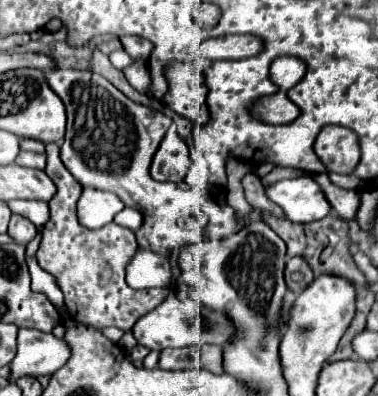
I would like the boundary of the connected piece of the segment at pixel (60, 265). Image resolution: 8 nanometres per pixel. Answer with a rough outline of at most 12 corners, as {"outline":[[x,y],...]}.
{"outline":[[47,145],[57,193],[37,251],[75,321],[131,331],[169,295],[123,271],[135,233],[91,231],[83,187]]}

